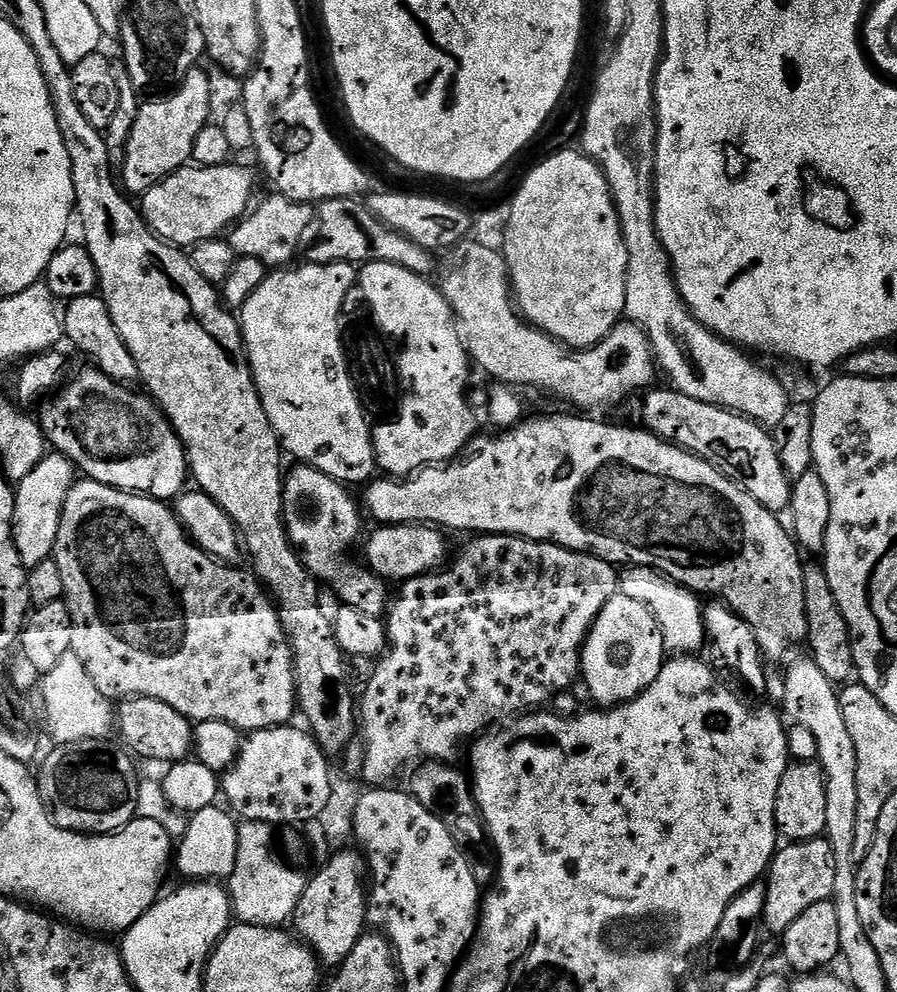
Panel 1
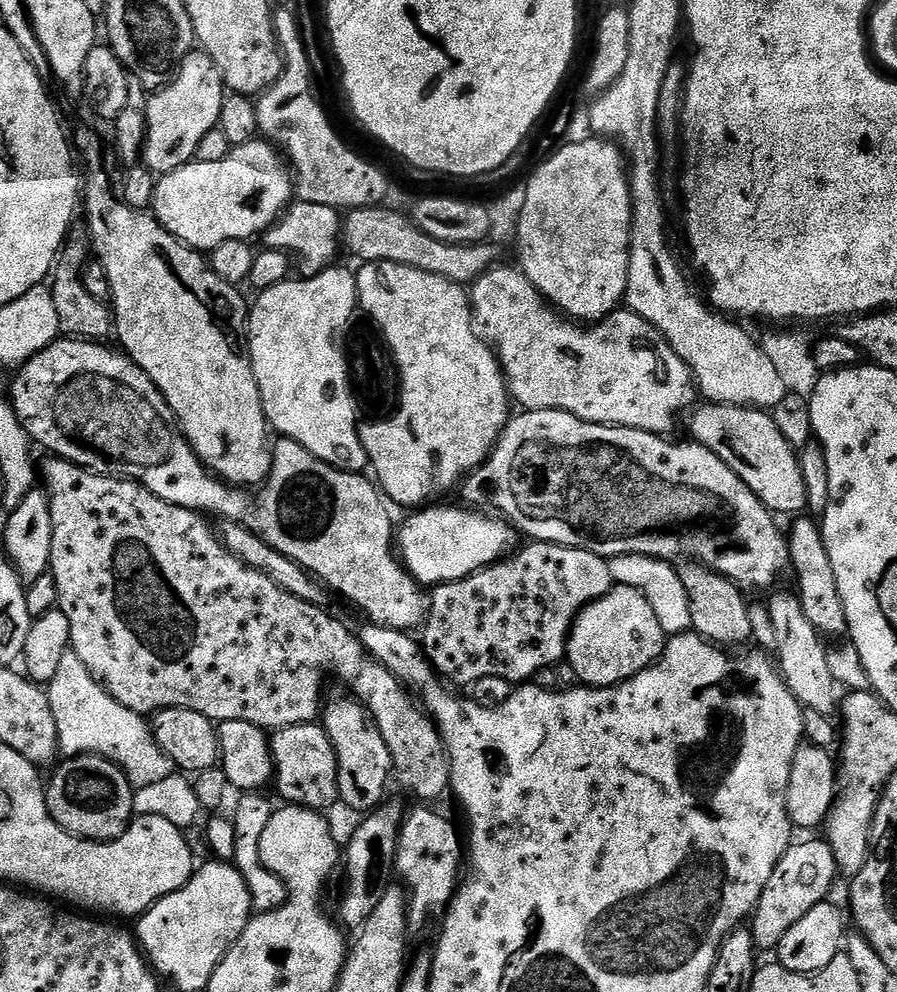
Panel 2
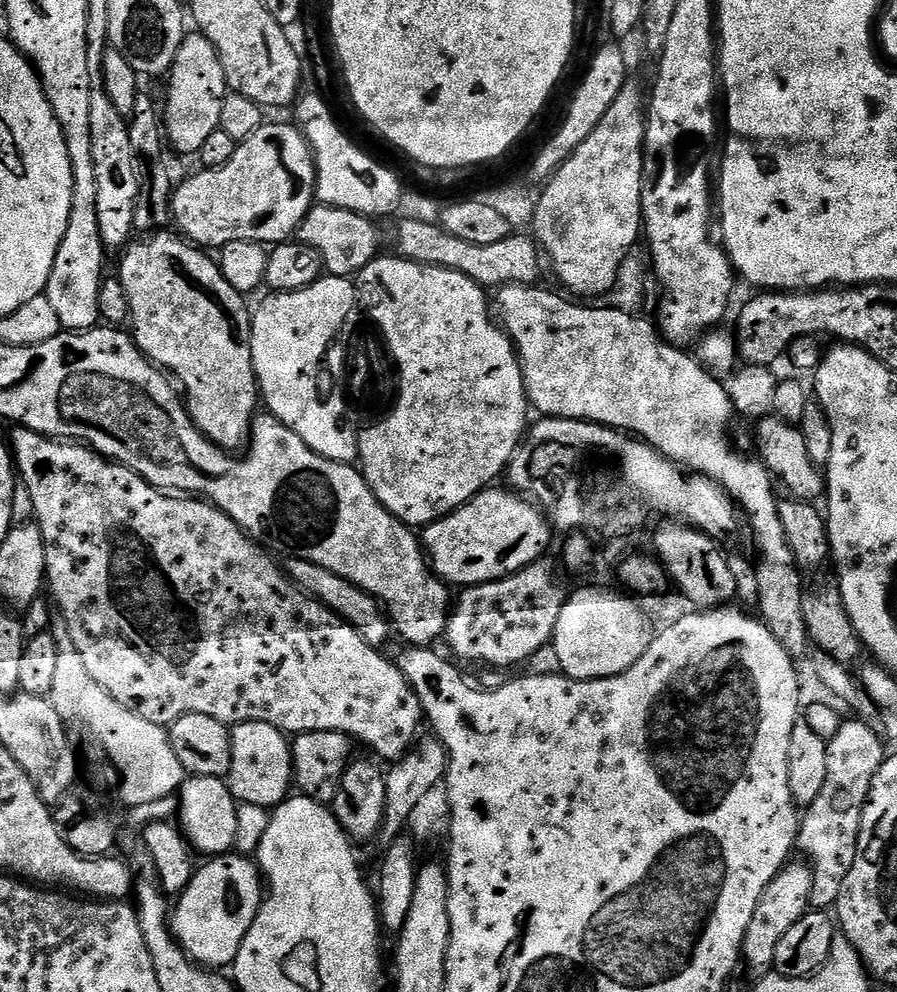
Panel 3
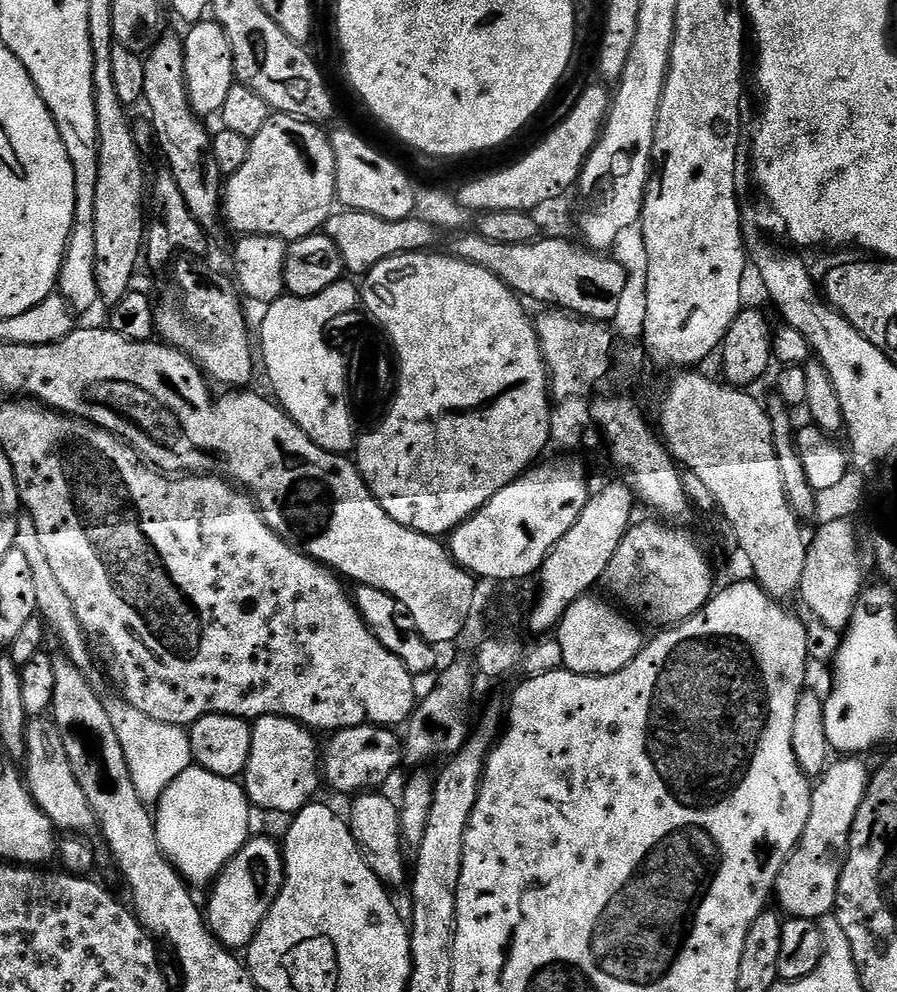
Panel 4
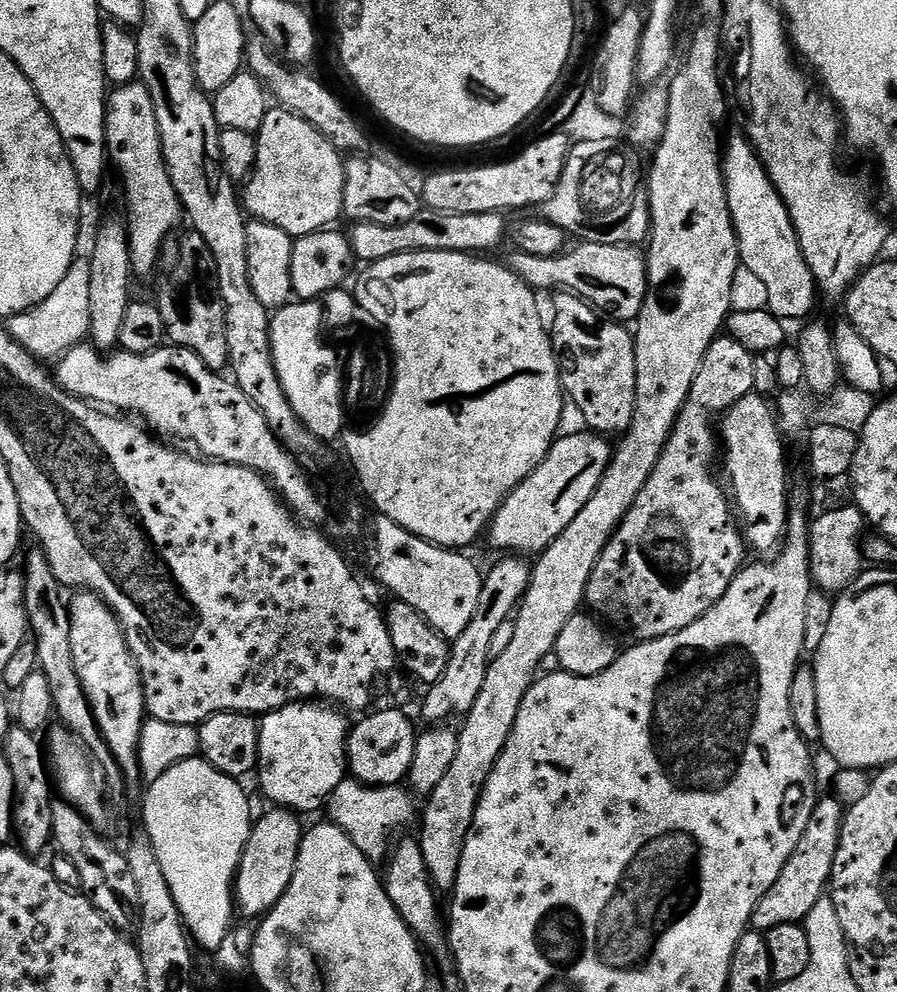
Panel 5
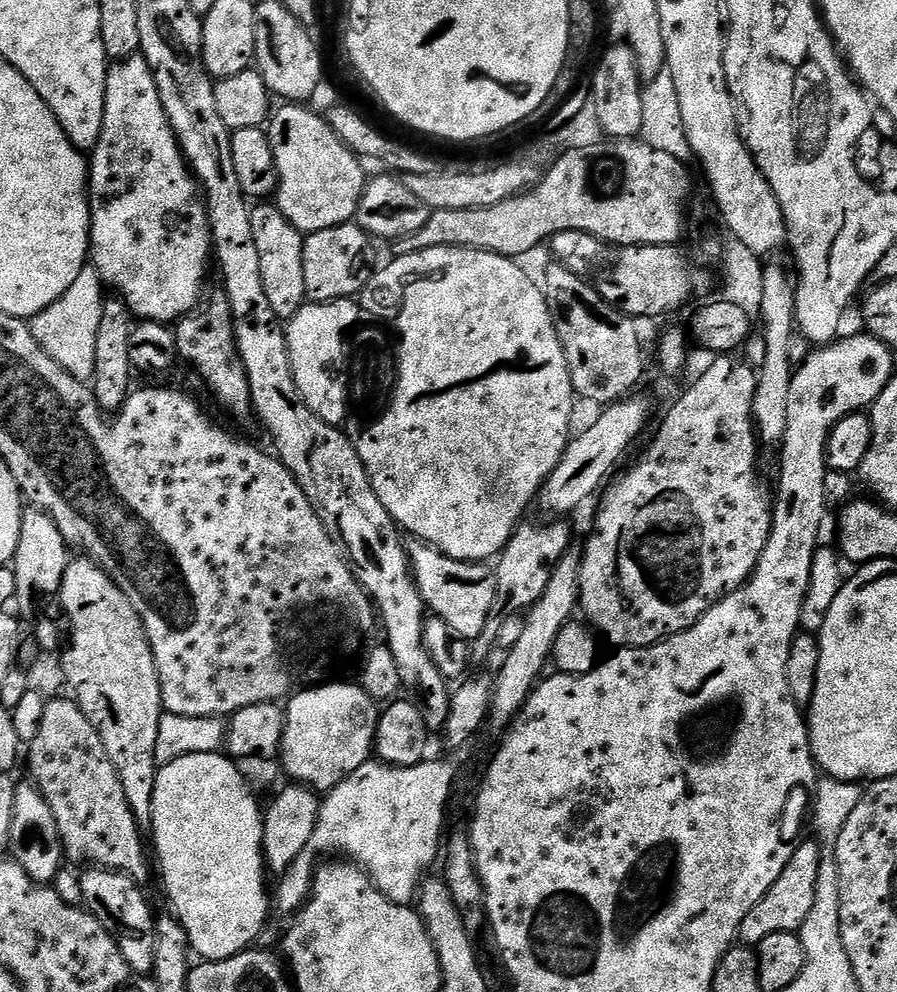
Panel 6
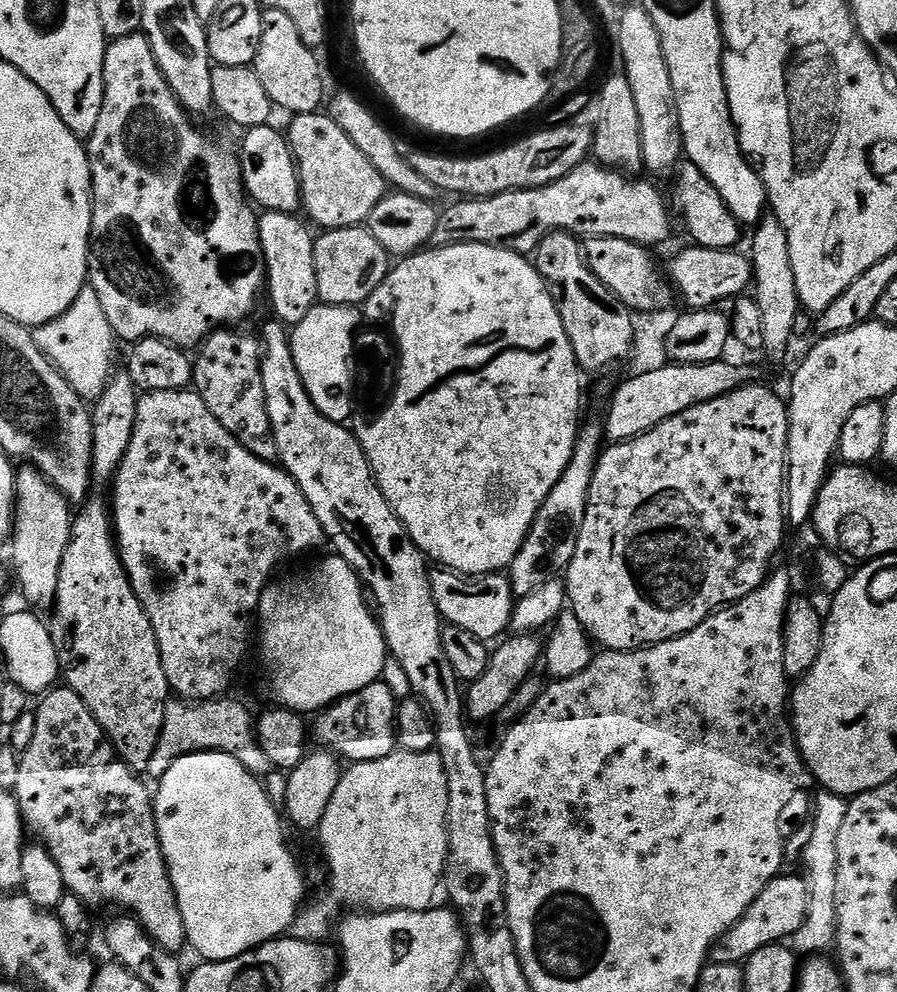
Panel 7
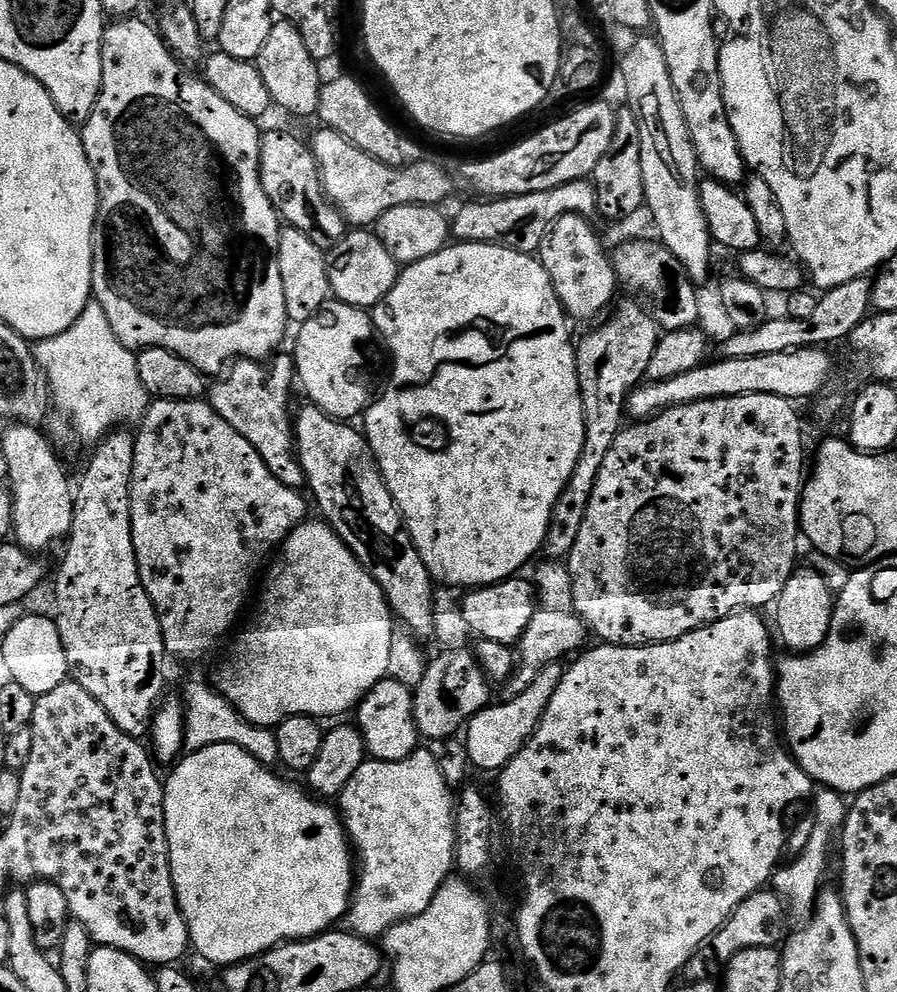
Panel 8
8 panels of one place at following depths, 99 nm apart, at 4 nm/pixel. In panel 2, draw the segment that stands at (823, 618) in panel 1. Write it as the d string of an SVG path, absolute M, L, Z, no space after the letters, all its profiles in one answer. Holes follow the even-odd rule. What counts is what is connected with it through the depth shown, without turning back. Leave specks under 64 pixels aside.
M796 518L792 529L787 529L788 563L790 572L796 575L794 591L800 598L802 614L806 614L806 622L816 628L821 637L844 636L848 631L846 610L842 606L842 598L838 594L838 582L834 578L834 565L830 563L830 554L826 554L826 542L821 525L812 520Z

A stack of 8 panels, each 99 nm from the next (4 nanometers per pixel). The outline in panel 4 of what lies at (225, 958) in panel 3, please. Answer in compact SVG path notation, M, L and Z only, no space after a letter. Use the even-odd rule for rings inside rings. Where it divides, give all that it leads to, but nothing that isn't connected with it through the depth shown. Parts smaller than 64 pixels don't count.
M267 835L249 839L244 849L220 871L220 875L211 885L212 893L208 896L208 908L206 904L208 931L214 933L216 939L229 950L247 949L262 926L262 922L267 918L270 906L276 901L280 888L284 885L284 853L277 841L275 844L274 841L268 839Z

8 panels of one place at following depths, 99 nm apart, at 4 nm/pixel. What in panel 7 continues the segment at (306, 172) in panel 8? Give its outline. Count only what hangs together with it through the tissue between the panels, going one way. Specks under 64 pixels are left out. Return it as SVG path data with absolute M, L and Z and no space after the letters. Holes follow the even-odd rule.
M271 123L257 128L249 128L243 133L244 141L238 144L238 155L242 174L244 175L244 191L253 205L270 212L299 213L302 208L300 198L300 172L296 169L296 159L292 156L292 148L288 144L287 135Z

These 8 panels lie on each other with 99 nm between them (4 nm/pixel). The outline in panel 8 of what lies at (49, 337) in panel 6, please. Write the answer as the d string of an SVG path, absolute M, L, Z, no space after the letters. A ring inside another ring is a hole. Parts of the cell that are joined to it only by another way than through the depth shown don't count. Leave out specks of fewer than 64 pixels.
M90 302L74 326L54 338L35 341L31 350L48 381L55 411L57 408L72 423L73 430L88 446L121 426L143 420L150 397L142 378L138 378L137 353L118 342L100 304Z

